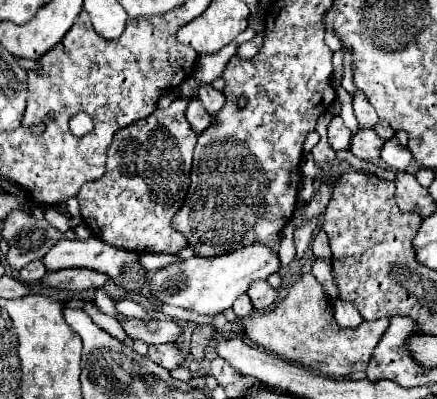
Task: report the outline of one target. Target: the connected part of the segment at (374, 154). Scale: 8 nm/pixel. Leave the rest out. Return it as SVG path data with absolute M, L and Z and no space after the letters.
M361 129L351 137L351 151L355 157L363 159L363 161L377 161L379 159L379 151L381 151L383 139L373 131L373 129Z

